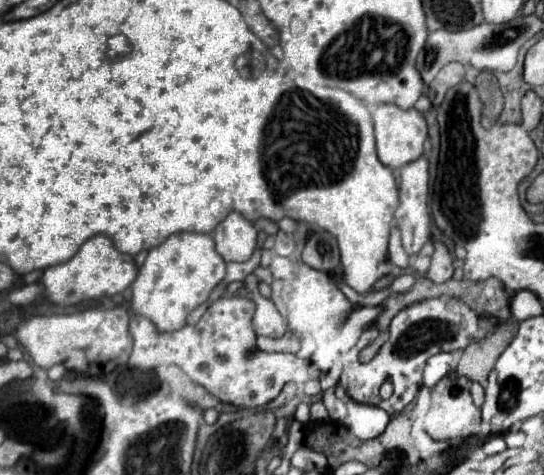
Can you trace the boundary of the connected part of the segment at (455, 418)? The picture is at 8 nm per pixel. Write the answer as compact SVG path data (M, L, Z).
M451 372L431 390L431 408L425 416L425 430L435 440L453 440L479 434L481 430L481 404L485 400L485 390L479 382L465 376L451 378Z

